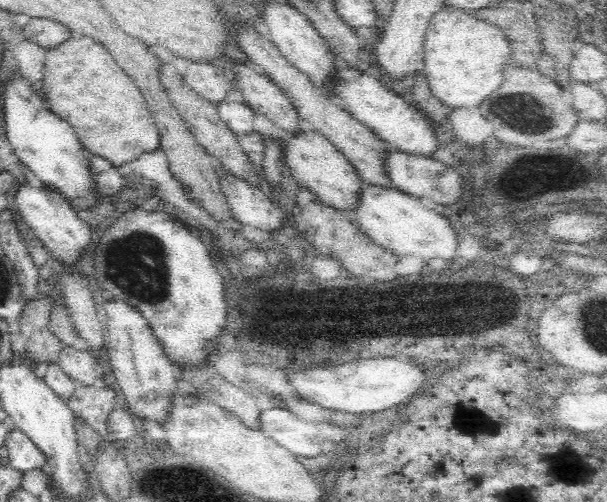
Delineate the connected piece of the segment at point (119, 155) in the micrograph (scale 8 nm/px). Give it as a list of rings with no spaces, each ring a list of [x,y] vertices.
[[[33,17],[22,35],[46,50],[41,80],[45,106],[73,126],[84,153],[100,156],[119,168],[137,160],[143,152],[159,148],[158,128],[147,112],[143,96],[94,38],[75,37],[64,24],[43,17]]]

